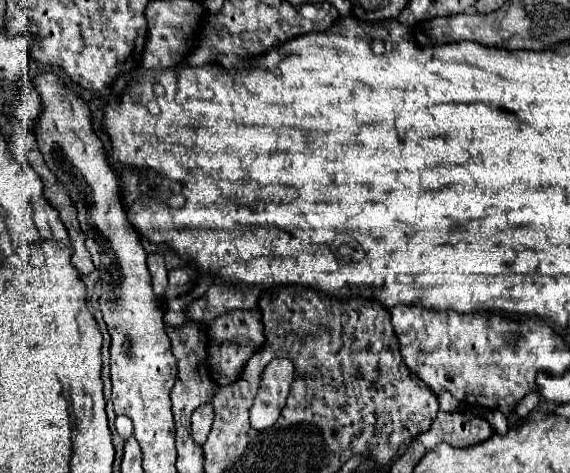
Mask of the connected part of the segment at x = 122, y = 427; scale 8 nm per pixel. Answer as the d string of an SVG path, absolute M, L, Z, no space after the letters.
M117 416L115 428L117 428L117 434L119 434L123 440L127 440L127 438L133 434L133 424L131 424L131 420L129 420L127 416Z

